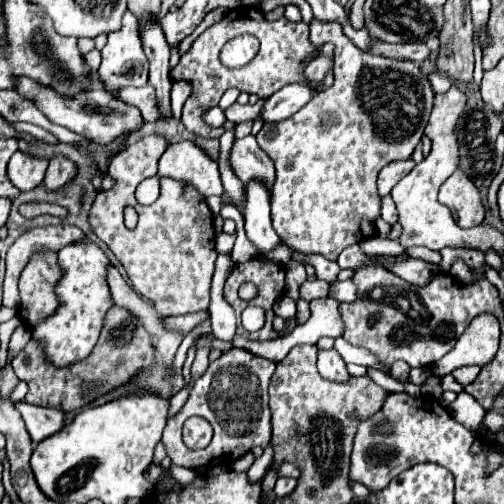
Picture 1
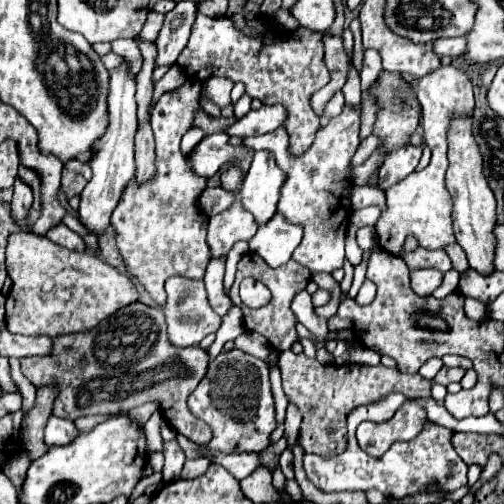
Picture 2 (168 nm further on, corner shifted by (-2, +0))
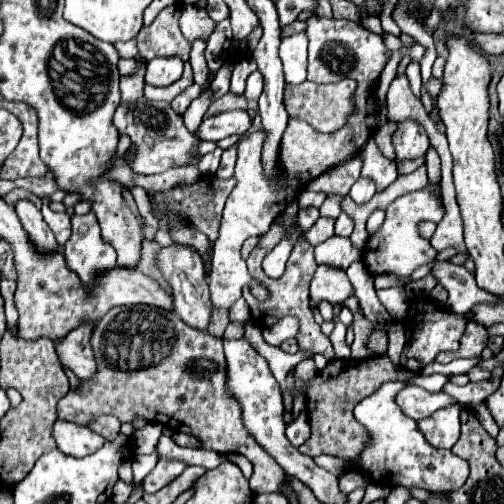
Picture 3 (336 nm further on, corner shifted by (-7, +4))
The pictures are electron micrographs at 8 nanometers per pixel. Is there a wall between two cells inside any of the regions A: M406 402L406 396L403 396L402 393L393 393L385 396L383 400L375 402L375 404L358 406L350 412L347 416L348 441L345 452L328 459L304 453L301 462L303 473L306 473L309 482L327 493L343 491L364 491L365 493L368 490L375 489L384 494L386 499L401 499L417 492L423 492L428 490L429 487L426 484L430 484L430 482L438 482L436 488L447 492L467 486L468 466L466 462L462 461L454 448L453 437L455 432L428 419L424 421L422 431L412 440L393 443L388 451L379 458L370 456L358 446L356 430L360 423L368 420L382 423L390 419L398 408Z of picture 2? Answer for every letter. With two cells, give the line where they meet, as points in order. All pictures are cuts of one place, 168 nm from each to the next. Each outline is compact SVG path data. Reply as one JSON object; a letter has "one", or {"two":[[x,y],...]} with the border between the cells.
{"A":"one"}

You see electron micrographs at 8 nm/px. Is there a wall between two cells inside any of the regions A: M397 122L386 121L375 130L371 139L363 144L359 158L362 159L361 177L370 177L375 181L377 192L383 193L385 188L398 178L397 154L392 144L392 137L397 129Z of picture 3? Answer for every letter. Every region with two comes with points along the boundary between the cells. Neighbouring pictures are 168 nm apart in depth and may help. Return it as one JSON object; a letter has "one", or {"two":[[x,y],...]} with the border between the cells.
{"A":{"two":[[373,137],[374,143],[379,150],[385,156],[395,161]]}}

